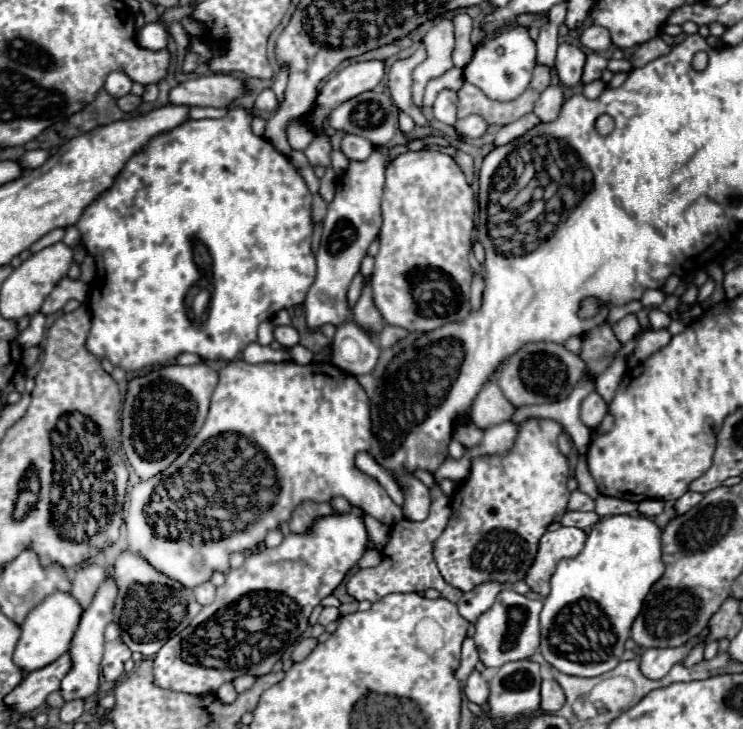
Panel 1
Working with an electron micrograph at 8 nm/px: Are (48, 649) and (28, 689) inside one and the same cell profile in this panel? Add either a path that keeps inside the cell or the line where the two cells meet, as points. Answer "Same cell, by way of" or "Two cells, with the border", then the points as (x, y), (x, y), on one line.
Two cells, with the border (26, 673), (42, 669), (42, 667), (54, 663), (64, 653), (68, 652)

